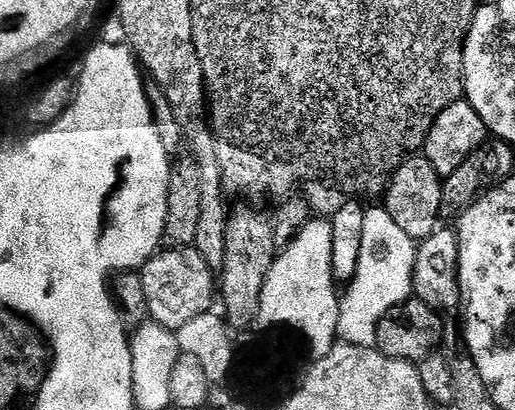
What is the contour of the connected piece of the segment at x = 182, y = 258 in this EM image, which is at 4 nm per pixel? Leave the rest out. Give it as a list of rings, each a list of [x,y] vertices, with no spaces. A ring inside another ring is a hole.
[[[193,246],[158,250],[140,268],[139,274],[147,297],[149,319],[161,327],[168,327],[176,333],[183,325],[187,325],[187,321],[214,310],[215,273]]]

